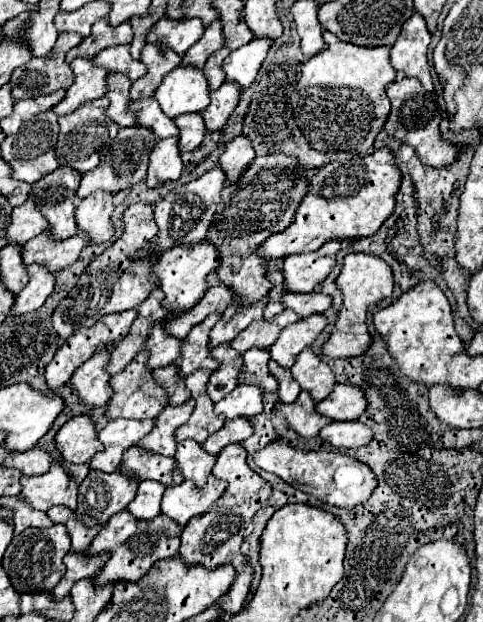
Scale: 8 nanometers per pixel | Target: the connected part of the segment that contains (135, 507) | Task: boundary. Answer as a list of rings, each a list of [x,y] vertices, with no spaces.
[[[140,481],[136,497],[130,501],[128,511],[136,519],[154,519],[160,515],[160,501],[164,495],[164,485],[158,481]]]

